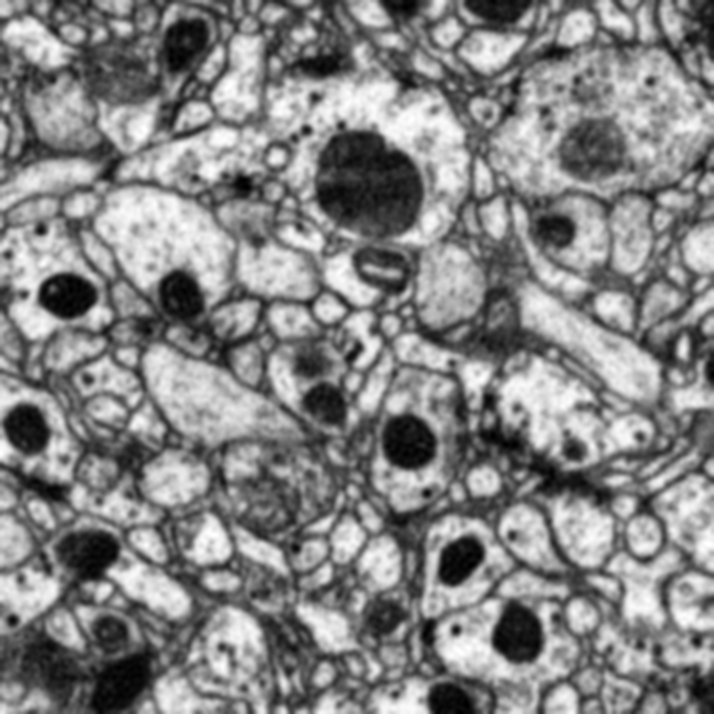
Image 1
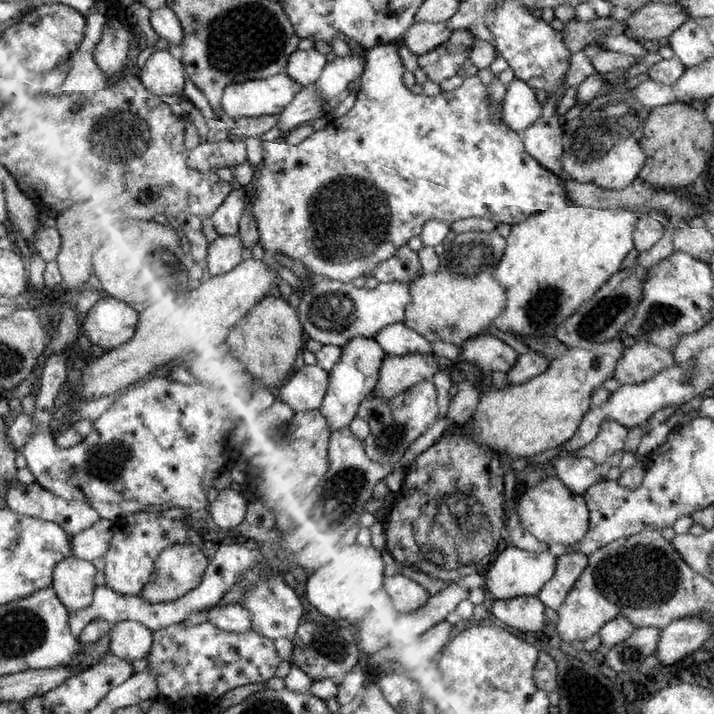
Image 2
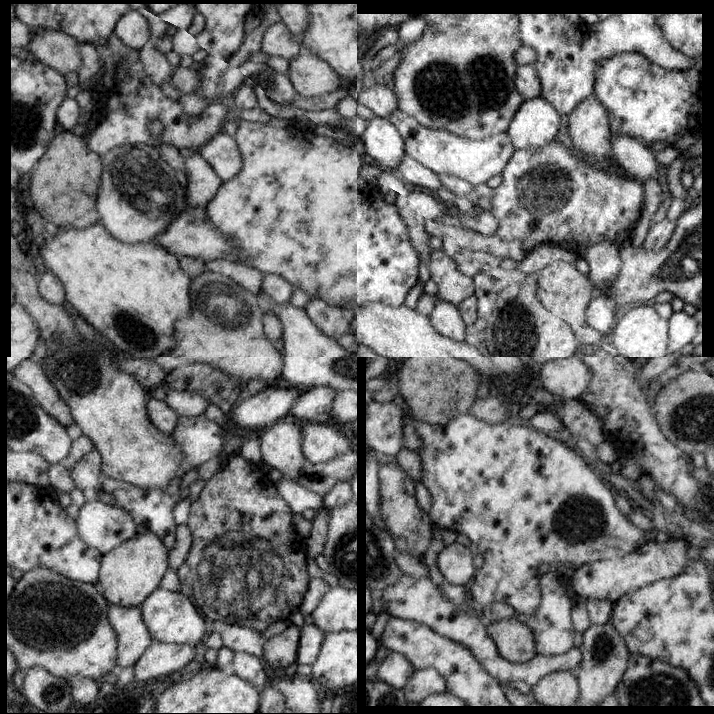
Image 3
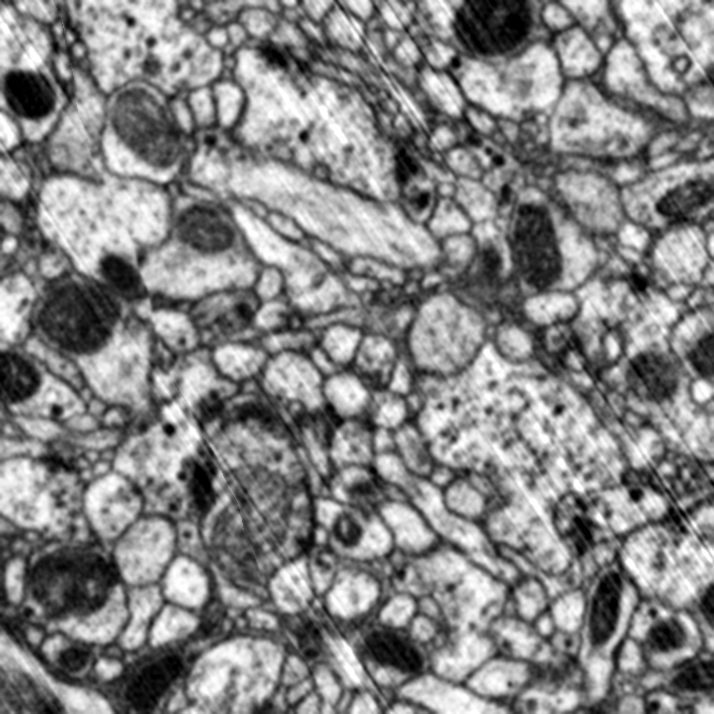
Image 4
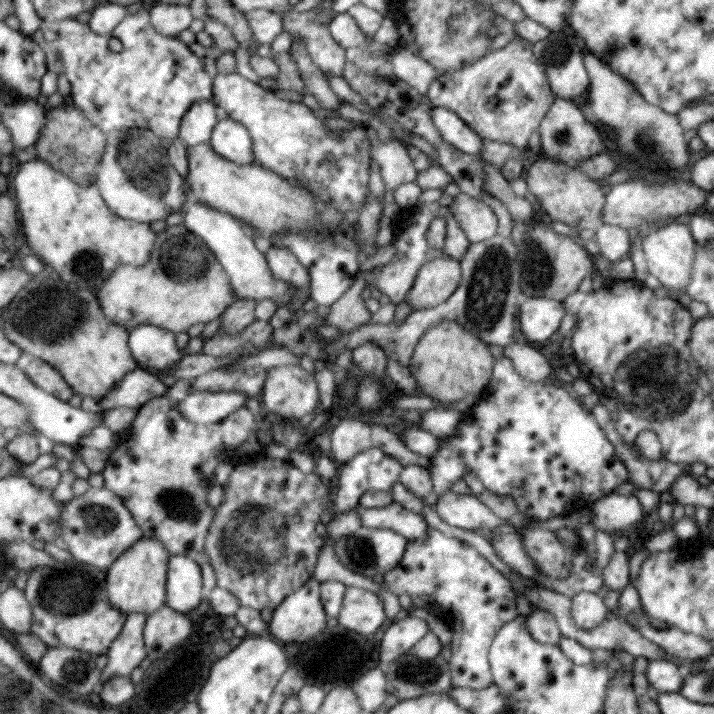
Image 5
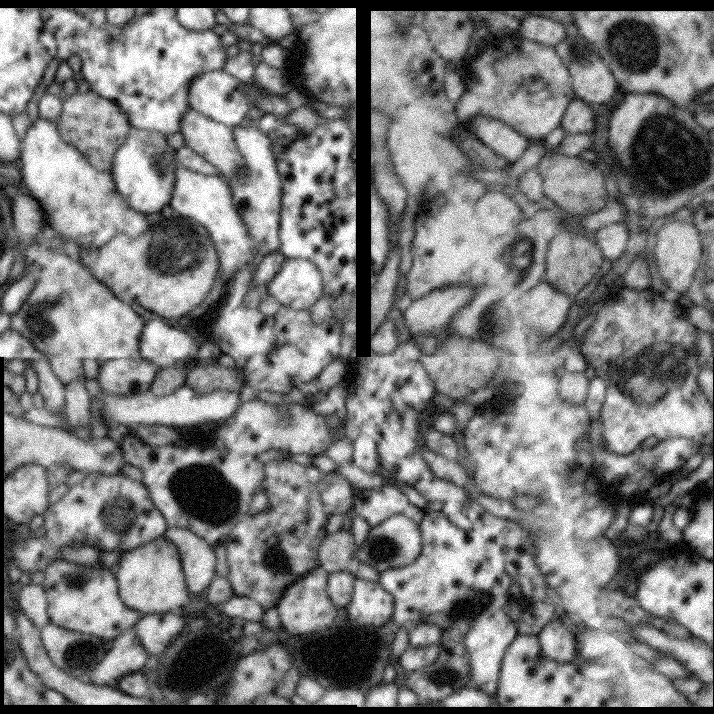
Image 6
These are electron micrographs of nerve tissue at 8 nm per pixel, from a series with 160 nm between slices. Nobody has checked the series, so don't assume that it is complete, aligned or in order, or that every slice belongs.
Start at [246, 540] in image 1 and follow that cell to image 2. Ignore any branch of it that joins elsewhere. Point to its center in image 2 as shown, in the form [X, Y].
[437, 608]

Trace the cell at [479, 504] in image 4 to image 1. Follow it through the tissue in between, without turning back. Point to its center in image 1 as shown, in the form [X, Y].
[485, 482]

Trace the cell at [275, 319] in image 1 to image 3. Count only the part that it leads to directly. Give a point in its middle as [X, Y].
[322, 444]

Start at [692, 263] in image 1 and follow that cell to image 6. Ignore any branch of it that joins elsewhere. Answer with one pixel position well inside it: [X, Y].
[680, 247]

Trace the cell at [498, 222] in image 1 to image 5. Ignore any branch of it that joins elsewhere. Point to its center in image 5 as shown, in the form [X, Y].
[435, 282]

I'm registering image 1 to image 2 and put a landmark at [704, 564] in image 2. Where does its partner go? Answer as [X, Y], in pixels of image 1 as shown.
[19, 537]

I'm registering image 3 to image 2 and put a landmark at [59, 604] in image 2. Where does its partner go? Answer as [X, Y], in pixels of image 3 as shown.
[621, 664]

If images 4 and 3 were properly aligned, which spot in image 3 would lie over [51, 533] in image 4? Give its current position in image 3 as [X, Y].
[35, 566]

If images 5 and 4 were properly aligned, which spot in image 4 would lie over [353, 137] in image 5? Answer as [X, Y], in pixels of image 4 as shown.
[367, 115]

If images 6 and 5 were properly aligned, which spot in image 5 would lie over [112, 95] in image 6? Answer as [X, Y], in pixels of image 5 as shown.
[100, 108]

